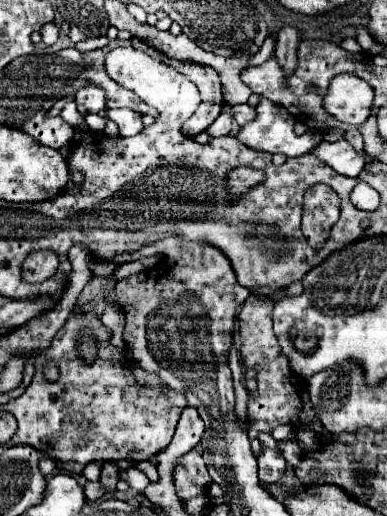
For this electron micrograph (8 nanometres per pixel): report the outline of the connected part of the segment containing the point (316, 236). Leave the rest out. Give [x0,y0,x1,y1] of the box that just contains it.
[303,184,339,248]

